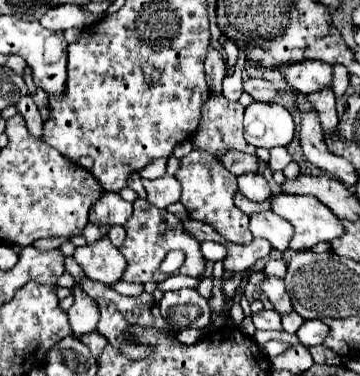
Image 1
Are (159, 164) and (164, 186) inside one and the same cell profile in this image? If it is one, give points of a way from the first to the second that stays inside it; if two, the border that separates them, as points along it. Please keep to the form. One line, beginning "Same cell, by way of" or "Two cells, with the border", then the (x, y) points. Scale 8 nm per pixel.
Two cells, with the border (143, 180), (153, 180), (162, 177), (166, 174)

